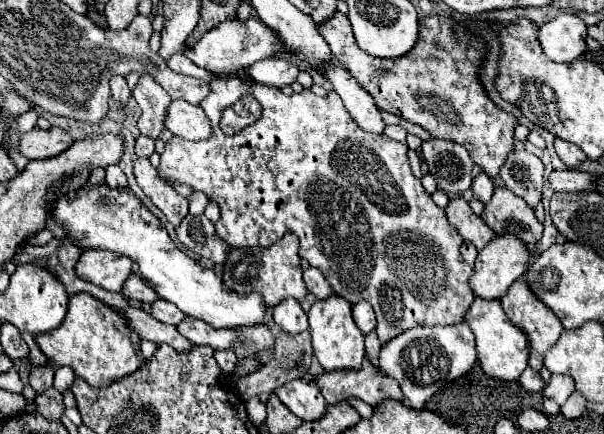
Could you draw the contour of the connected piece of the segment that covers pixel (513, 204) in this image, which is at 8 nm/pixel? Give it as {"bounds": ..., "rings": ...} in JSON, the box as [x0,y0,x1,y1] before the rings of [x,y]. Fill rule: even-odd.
{"bounds":[481,187,543,245],"rings":[[[497,187],[491,201],[485,203],[481,219],[493,229],[495,235],[513,233],[527,245],[535,245],[541,239],[543,225],[537,221],[533,209],[523,205],[521,197],[515,197],[507,187]]]}

